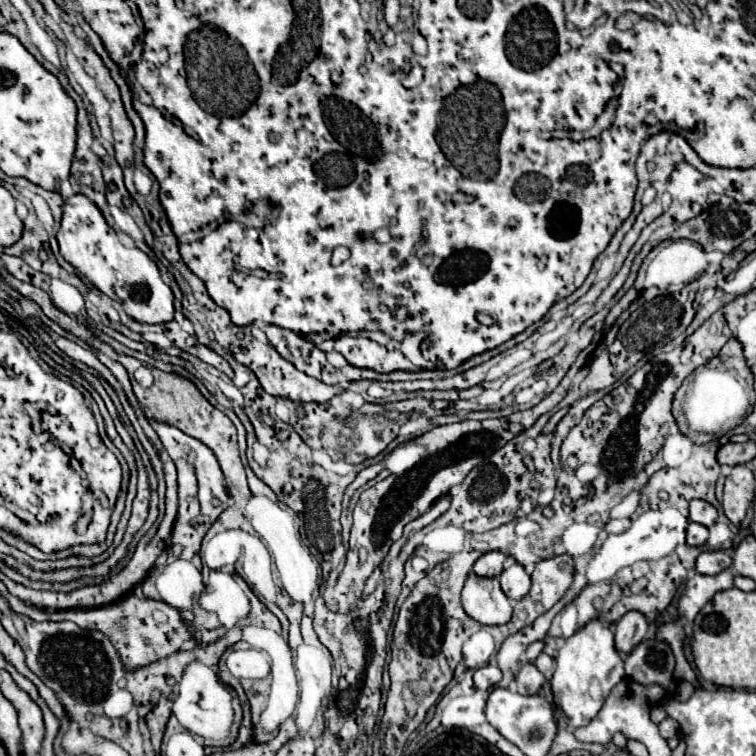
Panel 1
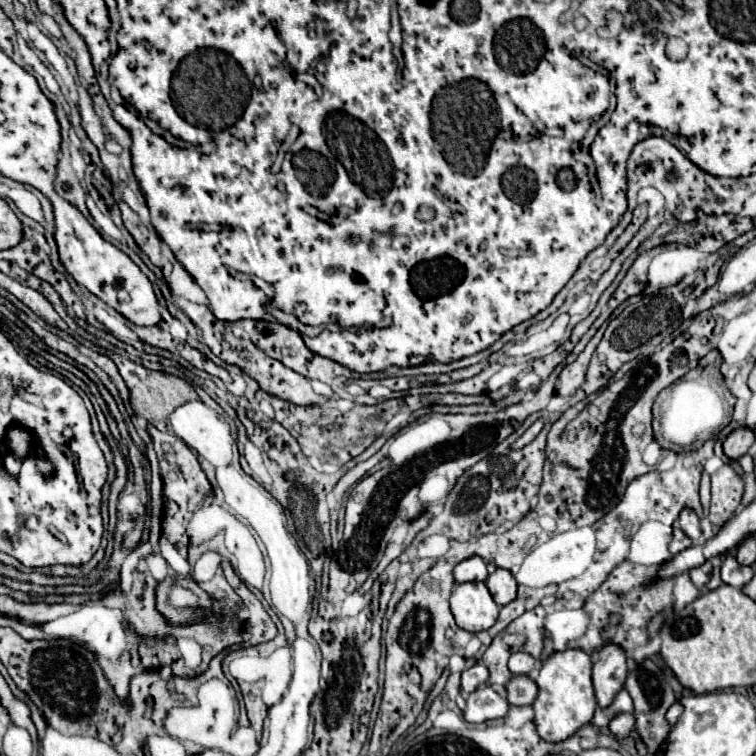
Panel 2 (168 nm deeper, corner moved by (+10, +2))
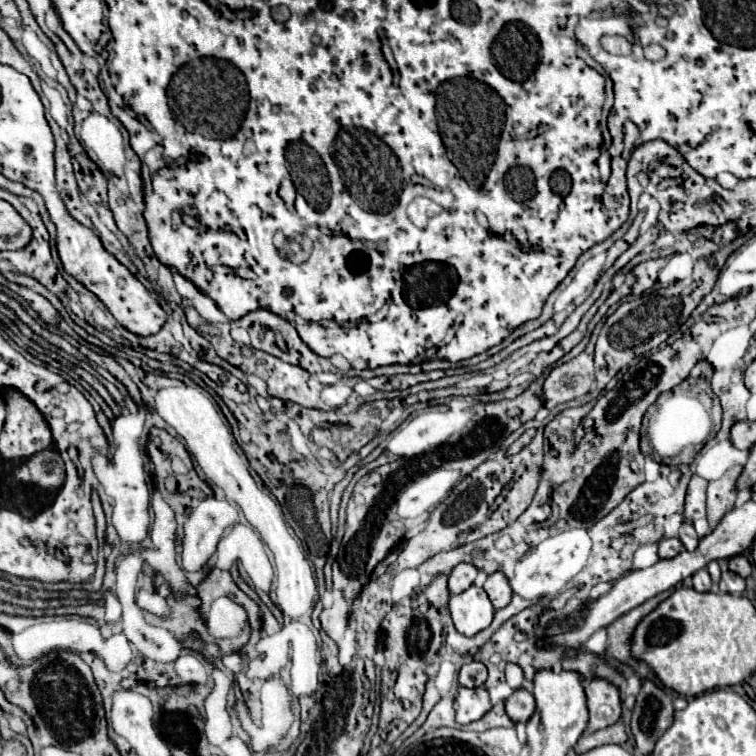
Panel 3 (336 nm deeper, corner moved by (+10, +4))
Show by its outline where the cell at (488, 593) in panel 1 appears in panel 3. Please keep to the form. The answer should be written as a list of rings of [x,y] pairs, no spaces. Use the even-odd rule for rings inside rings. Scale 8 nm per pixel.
[[[471,586],[465,592],[451,596],[449,610],[457,632],[463,636],[475,636],[477,632],[485,630],[495,614],[487,592],[477,586]]]

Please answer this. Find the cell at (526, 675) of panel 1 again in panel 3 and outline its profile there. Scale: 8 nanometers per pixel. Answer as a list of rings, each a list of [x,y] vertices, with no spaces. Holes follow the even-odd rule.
[[[515,690],[513,696],[505,702],[505,712],[511,718],[511,722],[527,722],[535,712],[535,698],[527,690]]]

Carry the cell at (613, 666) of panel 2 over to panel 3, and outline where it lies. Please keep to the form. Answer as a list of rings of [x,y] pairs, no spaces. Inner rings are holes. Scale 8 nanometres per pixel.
[[[591,680],[585,682],[583,688],[587,696],[587,710],[589,710],[587,734],[593,734],[601,728],[615,724],[621,716],[619,690],[607,680]]]

